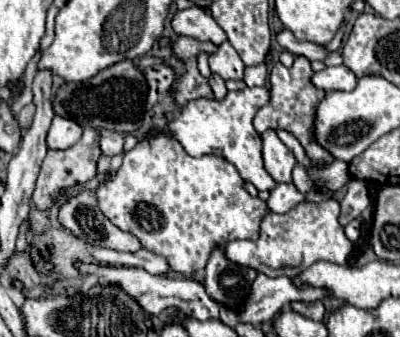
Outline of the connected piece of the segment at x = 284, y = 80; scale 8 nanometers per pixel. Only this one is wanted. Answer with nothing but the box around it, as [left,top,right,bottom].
[254,56,332,162]

